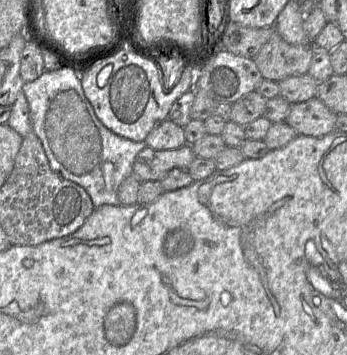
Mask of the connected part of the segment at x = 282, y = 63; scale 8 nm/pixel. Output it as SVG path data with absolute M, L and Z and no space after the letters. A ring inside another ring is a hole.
M277 31L252 59L265 79L281 81L291 76L307 74L314 47L286 42Z

